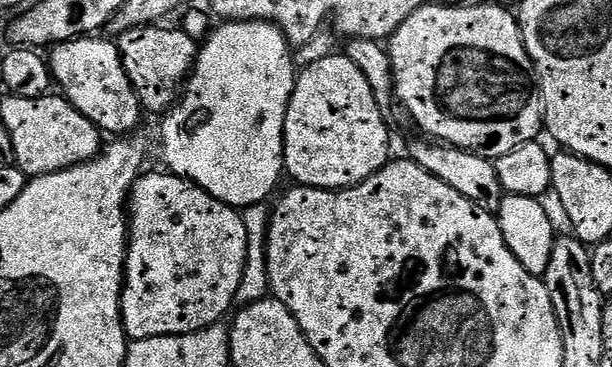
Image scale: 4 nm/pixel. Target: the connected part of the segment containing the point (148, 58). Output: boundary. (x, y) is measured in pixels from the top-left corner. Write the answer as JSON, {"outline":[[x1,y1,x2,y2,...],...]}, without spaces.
{"outline":[[160,24,135,27,120,34,117,41,117,50,121,53,123,67,146,114,164,115,173,108,179,96,179,86,193,72,193,64,197,62,199,52,198,41,191,39,191,35,187,35,180,27,161,28,165,27]]}

